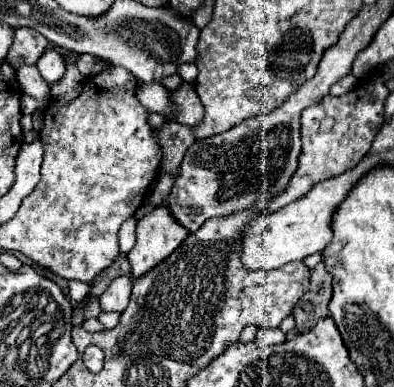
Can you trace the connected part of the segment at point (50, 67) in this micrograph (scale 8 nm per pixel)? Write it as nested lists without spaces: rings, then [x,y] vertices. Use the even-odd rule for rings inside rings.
[[[47,49],[37,61],[37,69],[39,69],[41,77],[49,85],[53,85],[55,81],[59,81],[65,75],[65,61],[55,49]]]

